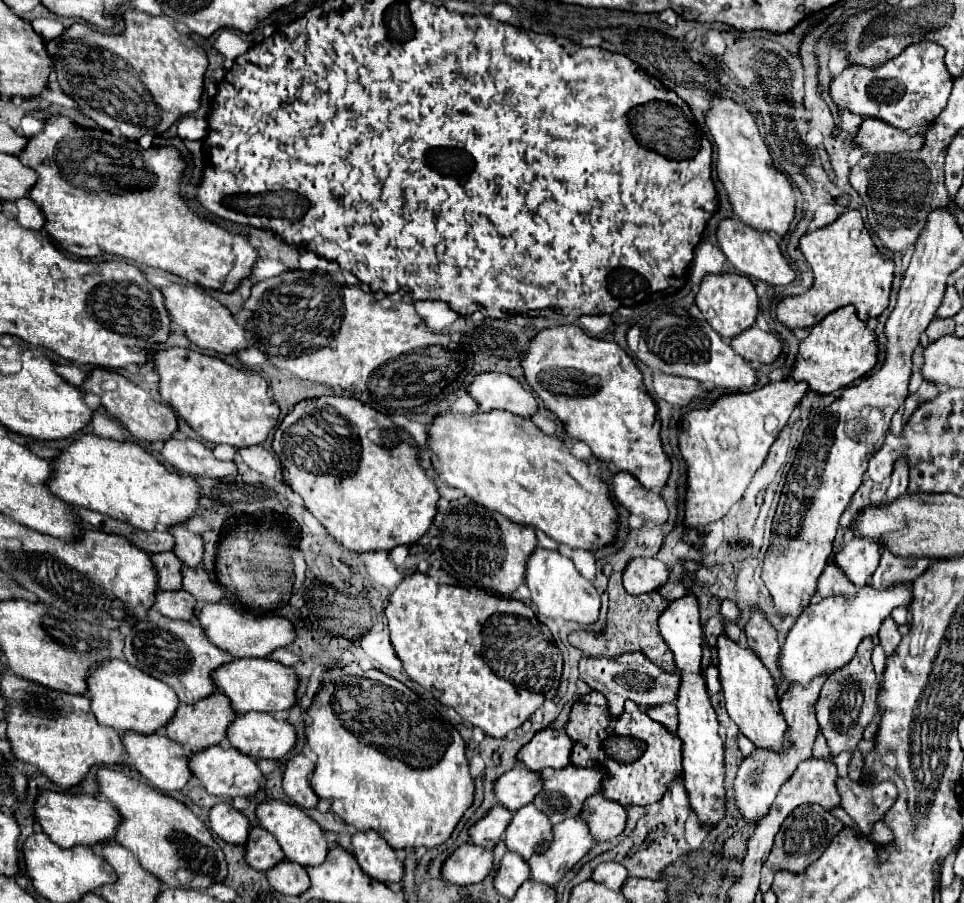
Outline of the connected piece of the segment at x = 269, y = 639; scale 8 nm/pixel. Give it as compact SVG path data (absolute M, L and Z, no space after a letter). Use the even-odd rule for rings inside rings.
M209 602L197 610L195 620L201 624L203 632L207 632L207 640L215 646L223 648L223 652L231 652L233 658L265 658L277 648L285 648L295 640L293 624L283 616L249 616L233 610L227 602Z

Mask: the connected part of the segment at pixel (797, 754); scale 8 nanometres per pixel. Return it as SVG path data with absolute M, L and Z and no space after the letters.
M819 676L817 680L813 680L809 686L799 686L799 684L793 684L779 700L779 706L781 706L781 712L787 720L787 748L783 748L783 752L767 752L763 748L755 748L751 756L743 758L741 766L739 766L739 772L737 772L737 778L735 778L735 804L739 808L739 814L743 816L743 822L755 830L759 826L759 820L763 816L767 816L771 804L775 802L775 796L779 792L779 788L787 782L787 778L793 776L795 768L803 762L803 760L809 760L813 758L811 752L813 752L813 744L815 744L815 738L819 734L819 722L815 720L815 702L819 698L819 692L821 692L821 686L825 682L825 676Z

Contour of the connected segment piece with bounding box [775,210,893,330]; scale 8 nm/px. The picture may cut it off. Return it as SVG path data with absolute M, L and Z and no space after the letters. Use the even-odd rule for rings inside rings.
M859 210L841 214L829 226L809 232L799 240L799 248L813 268L813 286L799 296L787 296L777 304L777 320L789 330L809 328L821 322L829 312L853 304L859 320L877 318L889 304L893 284L893 262L885 260L875 248L869 232L863 226Z

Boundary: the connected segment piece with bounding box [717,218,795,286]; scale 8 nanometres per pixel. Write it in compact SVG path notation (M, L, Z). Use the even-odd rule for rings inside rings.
M723 218L719 222L717 242L719 242L723 254L727 256L727 260L735 266L735 270L739 274L763 280L763 282L773 284L773 286L785 286L785 284L795 280L795 272L789 266L789 262L785 260L785 256L781 254L777 240L771 238L767 232L759 232L755 228L745 226L739 218Z

